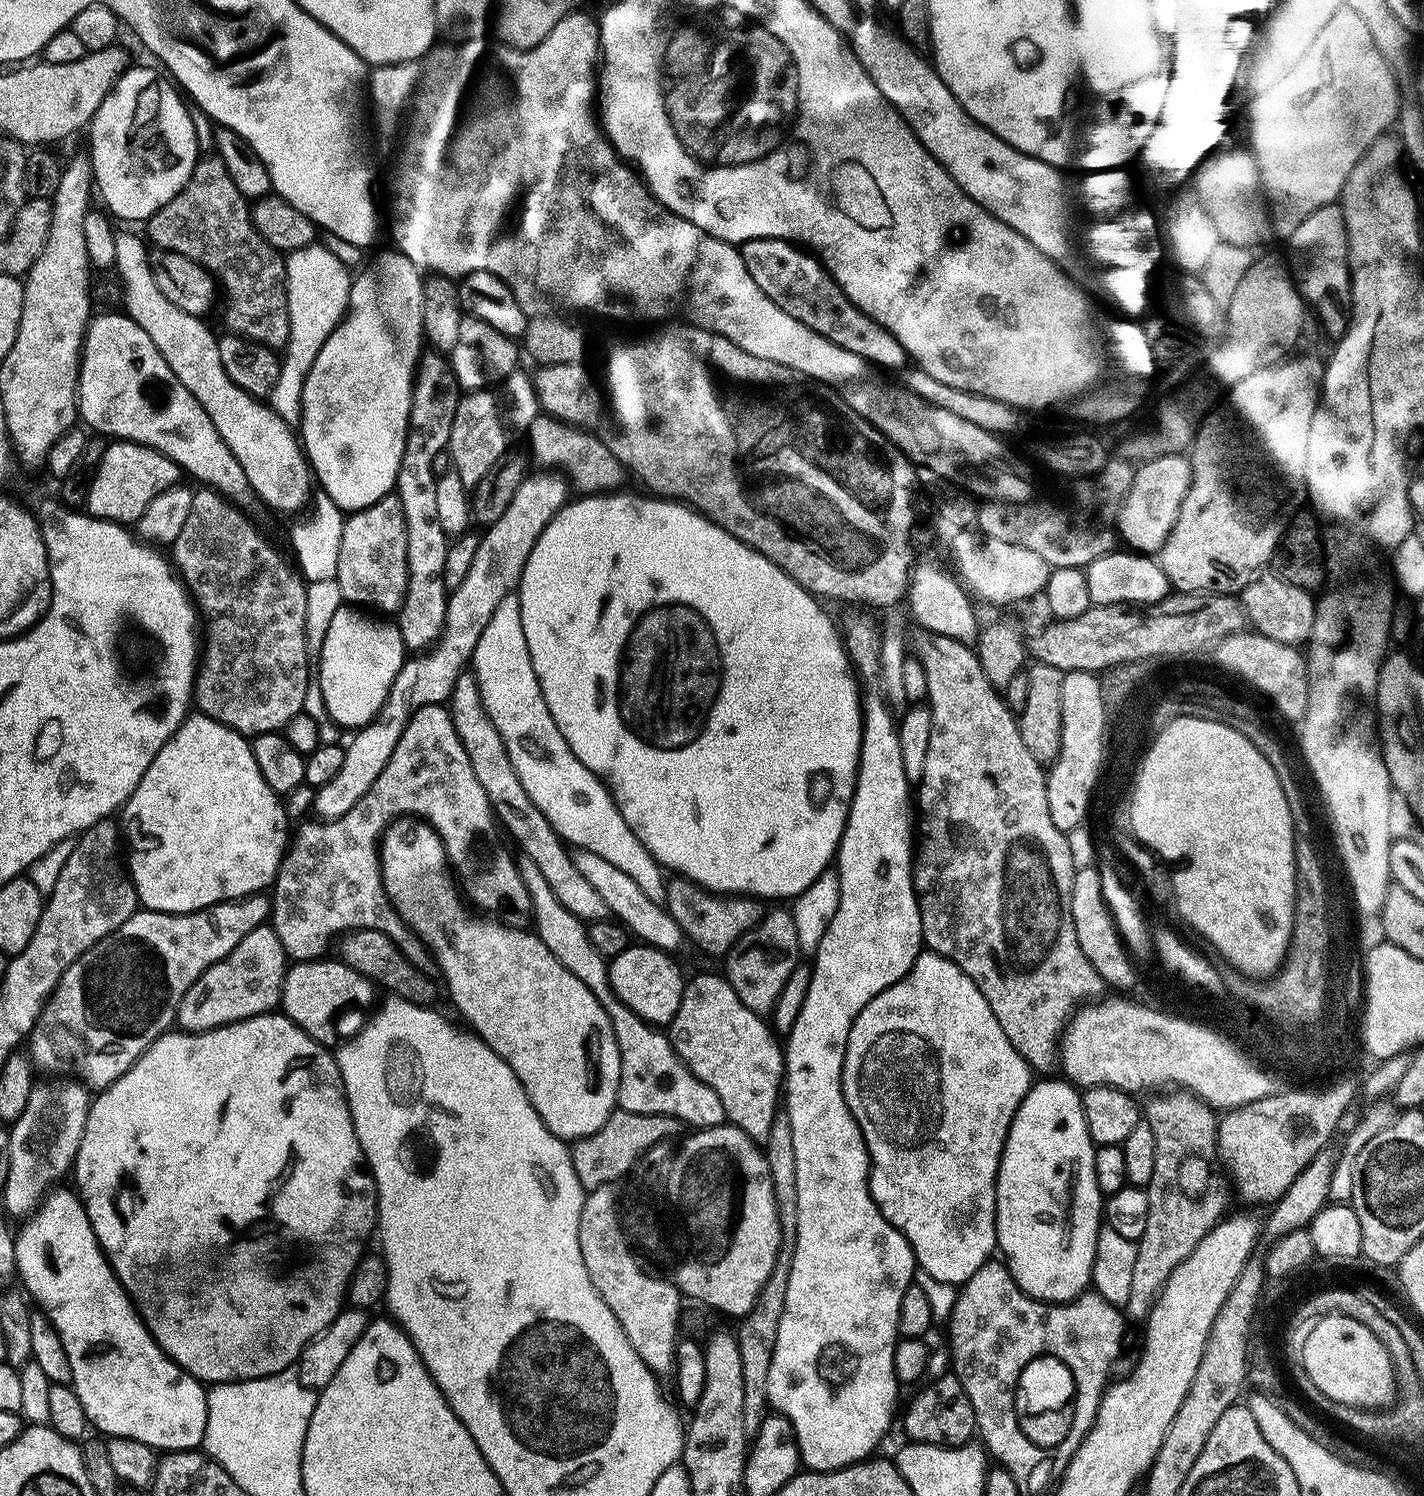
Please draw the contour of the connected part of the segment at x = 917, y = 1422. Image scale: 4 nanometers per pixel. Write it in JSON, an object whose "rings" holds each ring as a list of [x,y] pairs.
{"rings":[[[955,1374],[937,1376],[931,1382],[933,1384],[925,1383],[919,1389],[921,1392],[909,1402],[905,1412],[903,1409],[902,1420],[904,1416],[904,1432],[909,1436],[907,1439],[913,1444],[929,1444],[939,1448],[962,1448],[973,1443],[977,1435],[976,1419],[966,1386],[962,1386]]]}

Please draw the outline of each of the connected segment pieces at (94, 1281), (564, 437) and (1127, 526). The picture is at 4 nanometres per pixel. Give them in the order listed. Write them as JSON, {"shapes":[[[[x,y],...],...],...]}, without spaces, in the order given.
{"shapes":[[[[53,1190],[44,1197],[44,1203],[15,1237],[16,1270],[18,1280],[24,1283],[23,1291],[34,1304],[36,1299],[35,1307],[50,1318],[62,1338],[62,1346],[66,1346],[66,1354],[70,1354],[70,1366],[74,1370],[71,1387],[82,1398],[82,1406],[86,1406],[95,1431],[97,1428],[105,1432],[100,1433],[105,1437],[132,1439],[160,1454],[197,1451],[206,1438],[209,1389],[162,1351],[105,1256],[83,1200],[75,1191],[60,1191]]],[[[551,418],[541,419],[526,433],[526,441],[532,447],[530,456],[541,464],[541,469],[555,470],[570,481],[571,487],[580,491],[584,498],[616,494],[621,491],[626,477],[626,469],[620,465],[611,447],[584,430],[577,430]]],[[[1187,455],[1167,456],[1139,465],[1134,486],[1116,518],[1119,539],[1123,543],[1125,540],[1133,553],[1155,557],[1166,546],[1191,485],[1192,461]]]]}

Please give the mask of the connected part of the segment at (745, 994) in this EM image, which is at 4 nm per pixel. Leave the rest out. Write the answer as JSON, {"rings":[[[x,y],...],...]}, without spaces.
{"rings":[[[769,911],[761,924],[742,937],[728,953],[726,979],[734,994],[738,994],[738,998],[742,998],[742,1002],[750,1006],[754,1014],[768,1018],[776,1011],[782,990],[786,990],[786,982],[790,982],[794,970],[801,967],[800,959],[802,953],[798,942],[798,926],[791,911]]]}

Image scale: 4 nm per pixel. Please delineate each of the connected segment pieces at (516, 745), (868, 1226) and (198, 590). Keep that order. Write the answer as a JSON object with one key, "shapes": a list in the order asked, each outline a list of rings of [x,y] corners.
{"shapes":[[[[519,595],[506,597],[502,606],[494,610],[494,618],[490,618],[490,626],[486,626],[482,642],[478,642],[471,667],[482,690],[482,702],[498,728],[498,734],[502,734],[502,742],[506,744],[510,762],[514,762],[522,786],[526,786],[526,794],[530,794],[534,806],[546,814],[564,844],[593,852],[610,862],[636,881],[650,901],[663,905],[668,899],[665,873],[646,846],[642,846],[634,830],[630,830],[626,818],[622,818],[608,787],[578,762],[574,750],[570,750],[566,738],[562,738],[562,730],[558,730],[550,706],[546,706],[544,691],[530,658],[526,630],[522,626]]],[[[876,694],[863,701],[864,710],[864,741],[862,742],[862,750],[860,751],[860,773],[856,776],[856,793],[852,799],[852,809],[848,815],[848,825],[844,831],[844,837],[840,843],[840,850],[838,853],[838,871],[840,873],[840,885],[842,886],[842,902],[838,906],[838,914],[834,918],[834,922],[830,922],[830,930],[826,930],[826,938],[822,938],[820,945],[816,947],[814,959],[816,964],[811,965],[812,981],[810,982],[810,994],[806,994],[806,1006],[802,1006],[802,1014],[798,1014],[798,1022],[794,1026],[792,1035],[787,1037],[786,1040],[786,1111],[792,1129],[794,1130],[794,1150],[798,1158],[798,1230],[796,1231],[796,1253],[794,1254],[794,1266],[790,1270],[790,1286],[786,1290],[786,1310],[782,1314],[782,1326],[778,1326],[778,1350],[774,1350],[774,1366],[770,1366],[770,1390],[768,1391],[768,1402],[773,1413],[785,1416],[788,1421],[794,1426],[796,1431],[796,1441],[800,1447],[800,1458],[805,1469],[814,1472],[839,1472],[842,1468],[848,1468],[851,1464],[859,1464],[871,1457],[872,1452],[884,1440],[884,1435],[892,1428],[892,1419],[897,1419],[898,1408],[896,1412],[896,1399],[900,1396],[902,1385],[896,1379],[894,1374],[894,1354],[896,1353],[896,1345],[901,1339],[900,1334],[900,1311],[902,1310],[902,1298],[906,1298],[906,1290],[913,1287],[915,1276],[918,1276],[918,1265],[916,1262],[916,1255],[910,1246],[910,1242],[900,1231],[897,1230],[883,1214],[878,1210],[878,1206],[872,1197],[872,1161],[868,1158],[868,1147],[864,1141],[862,1130],[858,1126],[858,1122],[854,1118],[854,1114],[850,1110],[850,1106],[844,1097],[844,1063],[846,1062],[846,1050],[850,1042],[850,1034],[854,1030],[854,1022],[858,1022],[858,1018],[862,1014],[862,1010],[866,1010],[866,1006],[870,1006],[870,1002],[874,1002],[874,998],[878,998],[878,994],[882,994],[886,990],[890,990],[890,986],[894,986],[898,982],[902,982],[906,978],[906,974],[910,974],[910,970],[914,966],[914,962],[921,954],[922,949],[925,947],[924,943],[924,927],[922,926],[922,914],[918,906],[918,898],[916,897],[916,887],[912,881],[912,873],[914,871],[914,836],[908,831],[913,831],[914,828],[914,785],[907,780],[906,767],[902,758],[902,742],[900,741],[900,729],[898,727],[897,717],[894,715],[891,708],[888,706],[887,700],[883,695]]],[[[200,490],[192,497],[192,509],[190,519],[186,522],[186,527],[182,529],[182,534],[178,537],[175,544],[170,548],[170,559],[178,569],[191,599],[197,609],[208,619],[208,649],[207,646],[202,652],[202,663],[198,669],[196,678],[196,691],[194,693],[194,704],[203,715],[217,720],[222,726],[234,730],[245,738],[255,738],[265,736],[271,732],[283,733],[288,724],[298,718],[304,711],[307,700],[307,692],[314,683],[314,672],[308,669],[310,657],[307,648],[306,620],[307,620],[307,594],[309,585],[304,577],[294,567],[293,561],[283,556],[258,529],[252,525],[252,520],[248,517],[247,511],[241,510],[233,504],[227,496],[222,496],[218,492],[211,490]]]]}

